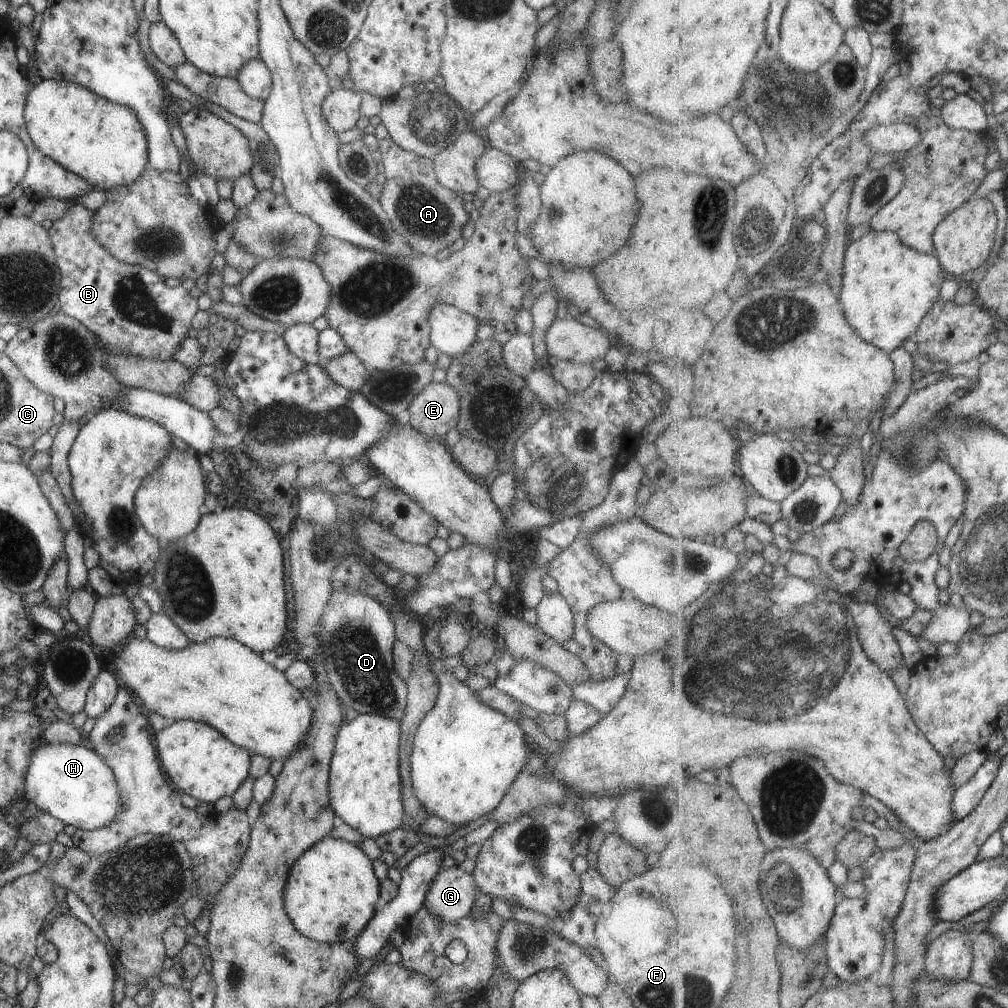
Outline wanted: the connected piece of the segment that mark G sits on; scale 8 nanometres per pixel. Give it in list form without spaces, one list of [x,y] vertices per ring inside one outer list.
[[[455,865],[453,868],[440,869],[433,882],[429,884],[429,888],[427,888],[423,906],[431,914],[435,914],[439,920],[443,920],[443,922],[456,922],[468,916],[469,912],[471,912],[473,902],[480,896],[479,890],[477,890],[474,882],[473,874],[465,872],[459,866]]]

